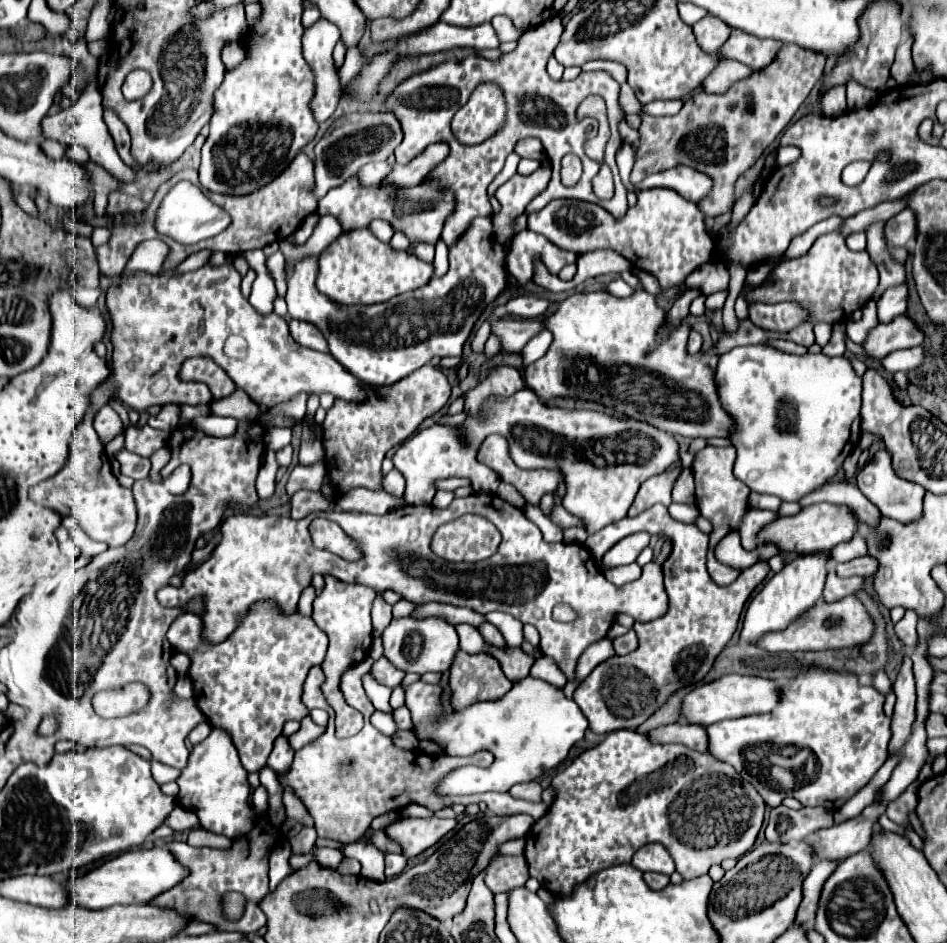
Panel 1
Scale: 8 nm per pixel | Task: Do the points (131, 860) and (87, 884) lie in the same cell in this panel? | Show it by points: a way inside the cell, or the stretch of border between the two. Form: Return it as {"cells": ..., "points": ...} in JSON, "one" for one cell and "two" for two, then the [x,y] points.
{"cells":"one","points":[[136,873],[108,890]]}

